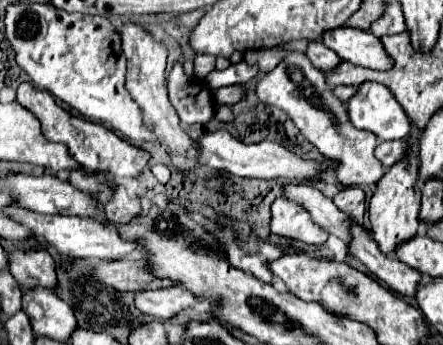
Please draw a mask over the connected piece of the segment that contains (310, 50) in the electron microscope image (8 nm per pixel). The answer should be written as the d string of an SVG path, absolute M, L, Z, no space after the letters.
M311 41L307 43L307 49L305 49L305 55L309 57L309 61L325 71L325 69L333 69L337 63L339 63L339 57L335 51L331 51L329 47L325 47L321 41Z

